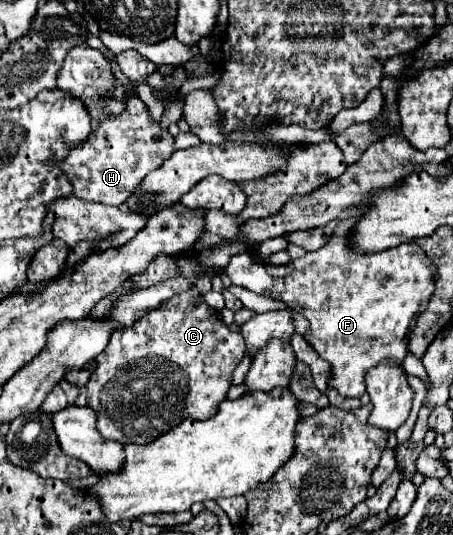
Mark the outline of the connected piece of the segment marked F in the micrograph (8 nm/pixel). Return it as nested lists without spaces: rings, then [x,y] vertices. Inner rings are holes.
[[[357,220],[337,222],[329,242],[315,252],[307,252],[303,258],[291,260],[287,264],[289,274],[285,276],[271,276],[265,264],[251,260],[249,252],[235,254],[225,268],[233,284],[283,300],[289,308],[301,310],[309,320],[309,330],[303,338],[331,364],[329,388],[349,398],[361,398],[365,394],[365,374],[383,358],[397,362],[405,358],[409,326],[425,310],[433,294],[435,274],[435,266],[415,244],[401,244],[377,254],[353,252],[347,244],[347,232]]]

